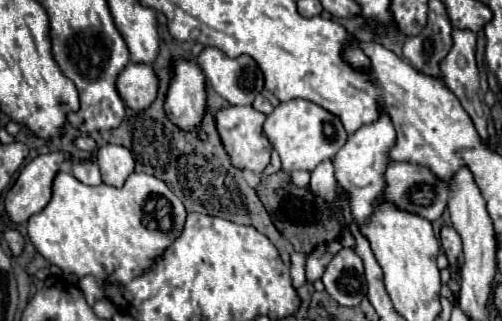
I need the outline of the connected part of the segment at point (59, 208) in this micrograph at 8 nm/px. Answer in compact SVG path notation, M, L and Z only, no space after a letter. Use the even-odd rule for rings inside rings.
M59 172L53 182L53 194L49 204L27 222L27 236L37 252L51 264L59 266L65 274L87 276L93 274L99 284L107 282L129 282L131 278L145 272L155 256L159 256L183 230L185 206L165 186L163 180L149 174L129 174L121 188L117 186L87 186L79 182L71 172Z

